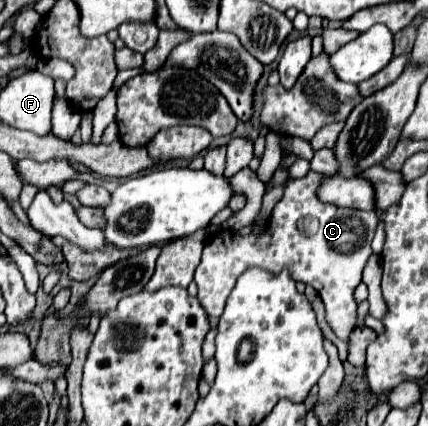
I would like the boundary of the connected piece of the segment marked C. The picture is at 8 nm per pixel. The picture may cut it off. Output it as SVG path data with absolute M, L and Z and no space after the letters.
M309 171L309 175L305 175L303 179L289 179L287 187L285 187L285 195L275 205L263 235L259 235L259 237L257 235L239 235L239 233L221 229L221 231L213 233L211 239L207 239L207 243L203 247L201 263L195 271L195 283L199 289L197 299L201 299L203 309L211 317L223 315L225 301L227 301L237 277L245 273L247 269L259 267L259 269L279 273L279 269L287 267L291 271L293 281L297 281L297 283L301 281L305 285L311 285L319 293L319 297L325 303L325 319L327 319L329 327L333 329L333 333L339 339L347 341L347 333L351 333L351 329L355 327L355 313L357 313L357 305L353 301L353 291L361 283L361 271L373 253L371 241L373 241L375 229L377 229L377 215L375 215L375 211L345 209L345 207L321 203L315 197L315 189L319 187L319 181L323 181L323 179L325 177L319 177L319 173L315 173L315 171Z

